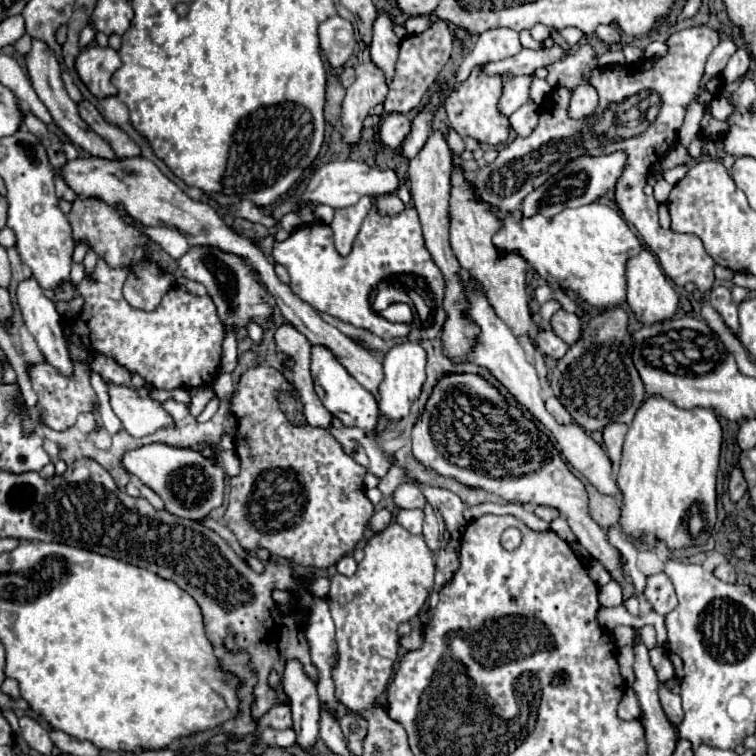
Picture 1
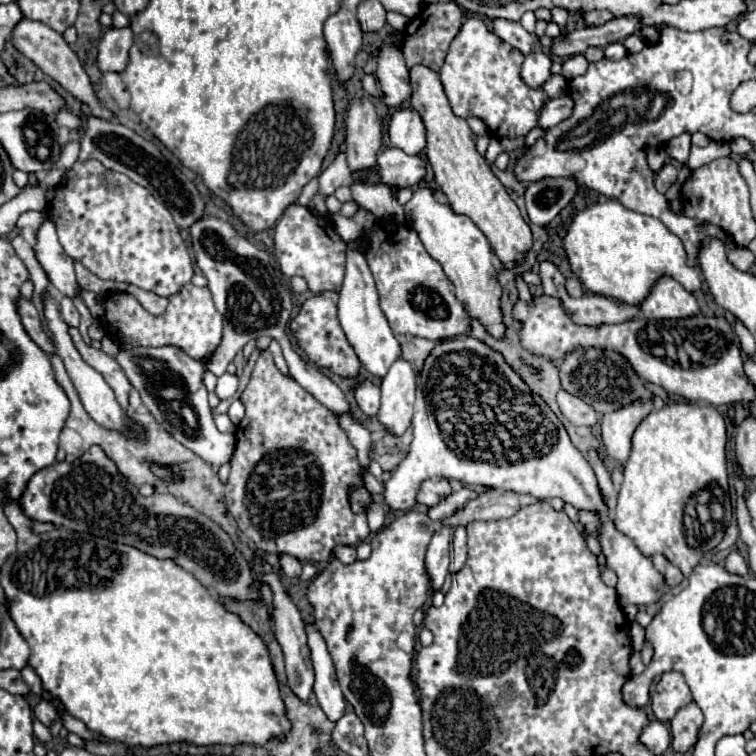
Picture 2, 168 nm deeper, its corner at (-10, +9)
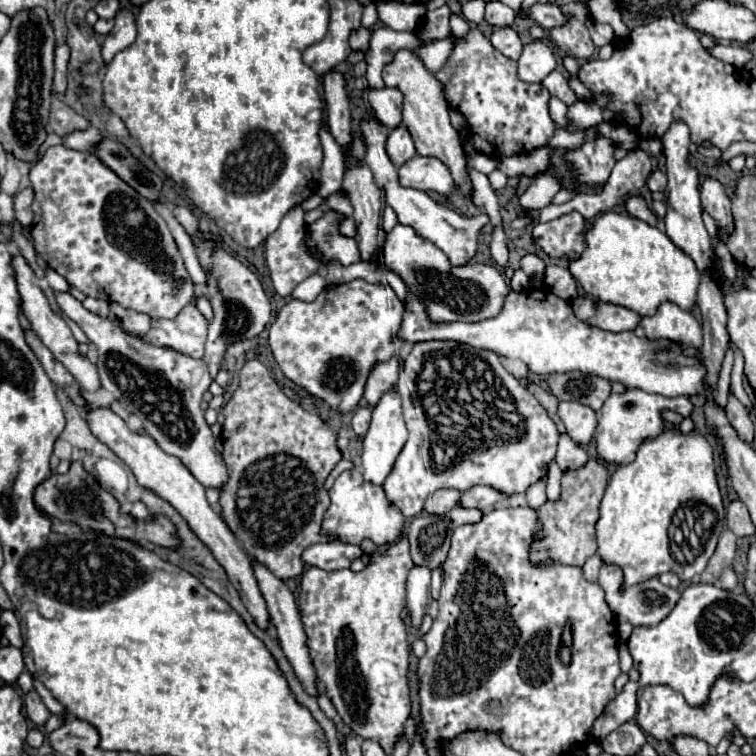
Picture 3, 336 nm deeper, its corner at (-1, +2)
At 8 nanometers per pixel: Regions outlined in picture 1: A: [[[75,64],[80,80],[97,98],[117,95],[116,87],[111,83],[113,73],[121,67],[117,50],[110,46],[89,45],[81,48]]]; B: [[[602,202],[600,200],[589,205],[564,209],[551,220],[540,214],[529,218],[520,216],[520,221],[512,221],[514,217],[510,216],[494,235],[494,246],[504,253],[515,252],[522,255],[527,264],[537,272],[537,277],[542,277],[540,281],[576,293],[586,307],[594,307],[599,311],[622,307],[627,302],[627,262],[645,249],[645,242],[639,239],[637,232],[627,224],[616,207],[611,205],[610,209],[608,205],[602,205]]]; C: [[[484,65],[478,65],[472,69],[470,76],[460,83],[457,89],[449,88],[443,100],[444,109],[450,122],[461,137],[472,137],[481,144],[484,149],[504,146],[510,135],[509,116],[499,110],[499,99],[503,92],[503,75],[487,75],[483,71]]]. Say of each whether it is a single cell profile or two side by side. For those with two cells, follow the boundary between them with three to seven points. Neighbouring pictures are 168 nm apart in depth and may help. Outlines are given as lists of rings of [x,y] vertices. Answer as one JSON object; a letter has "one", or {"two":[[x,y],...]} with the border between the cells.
{"A":"one","B":"one","C":"one"}

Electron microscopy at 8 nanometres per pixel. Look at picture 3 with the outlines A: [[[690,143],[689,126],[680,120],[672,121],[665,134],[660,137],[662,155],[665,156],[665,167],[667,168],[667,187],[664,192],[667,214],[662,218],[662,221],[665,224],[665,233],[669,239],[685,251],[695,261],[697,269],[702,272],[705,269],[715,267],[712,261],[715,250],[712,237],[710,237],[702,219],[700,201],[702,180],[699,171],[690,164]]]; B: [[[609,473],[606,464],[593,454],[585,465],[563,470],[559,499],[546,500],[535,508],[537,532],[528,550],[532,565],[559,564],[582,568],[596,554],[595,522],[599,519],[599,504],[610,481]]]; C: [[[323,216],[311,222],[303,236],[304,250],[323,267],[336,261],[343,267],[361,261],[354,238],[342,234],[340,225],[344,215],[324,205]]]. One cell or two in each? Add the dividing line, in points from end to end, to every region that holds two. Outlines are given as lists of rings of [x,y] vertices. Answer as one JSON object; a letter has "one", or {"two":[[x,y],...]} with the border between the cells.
{"A":"one","B":"one","C":"one"}

